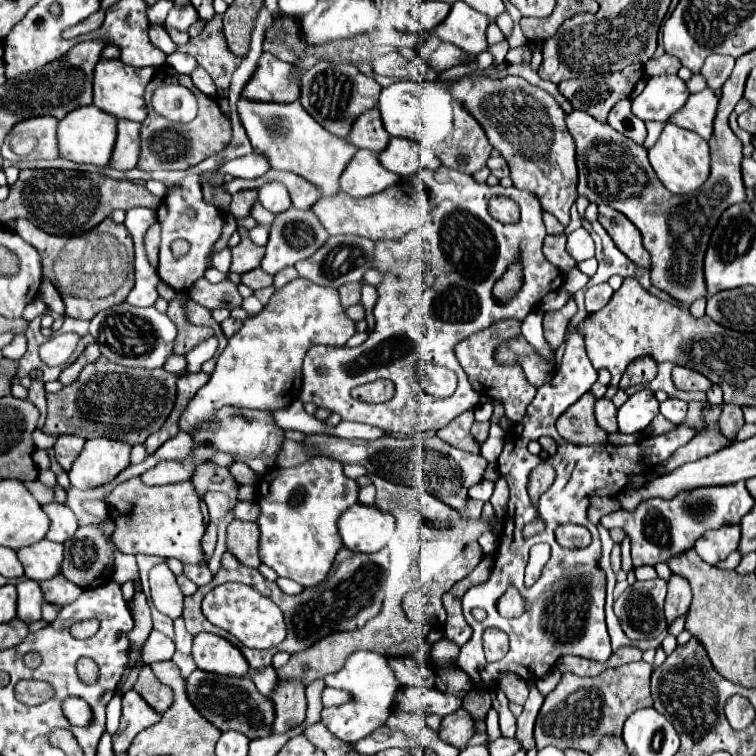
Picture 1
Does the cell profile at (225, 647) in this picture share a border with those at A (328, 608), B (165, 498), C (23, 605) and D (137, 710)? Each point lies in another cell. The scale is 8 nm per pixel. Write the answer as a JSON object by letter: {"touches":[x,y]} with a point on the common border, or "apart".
{"A":{"touches":[229,642]},"B":"apart","C":"apart","D":"apart"}

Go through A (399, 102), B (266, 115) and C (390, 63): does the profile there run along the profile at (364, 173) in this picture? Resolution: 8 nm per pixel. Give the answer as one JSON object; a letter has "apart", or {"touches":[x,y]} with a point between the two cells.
{"A":"apart","B":{"touches":[344,169]},"C":"apart"}

